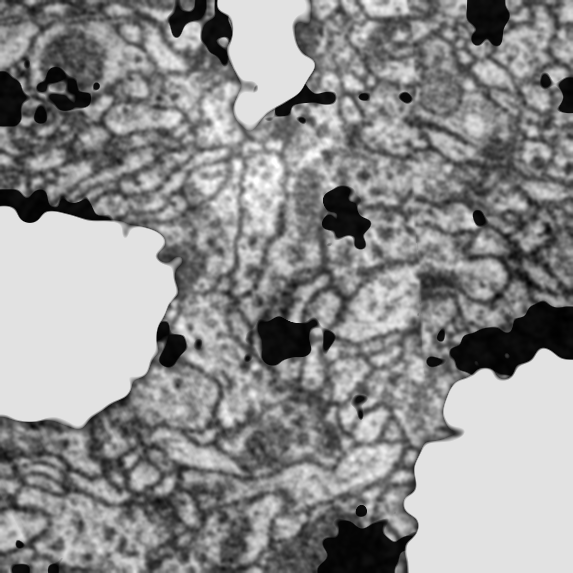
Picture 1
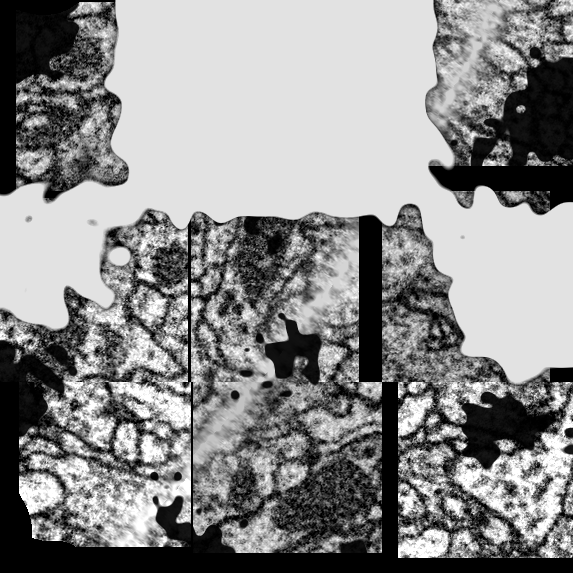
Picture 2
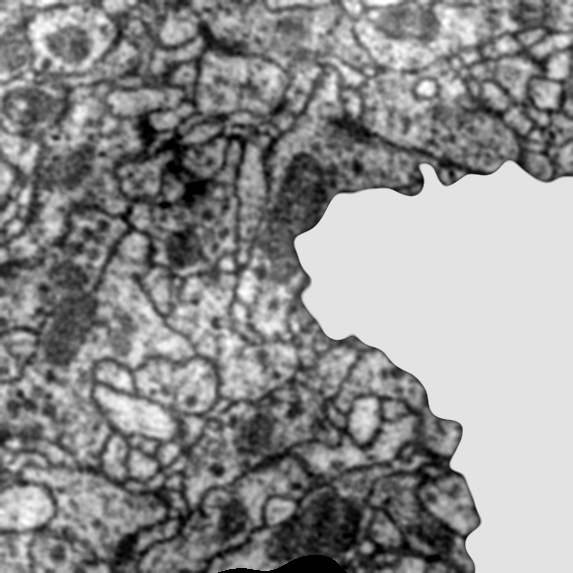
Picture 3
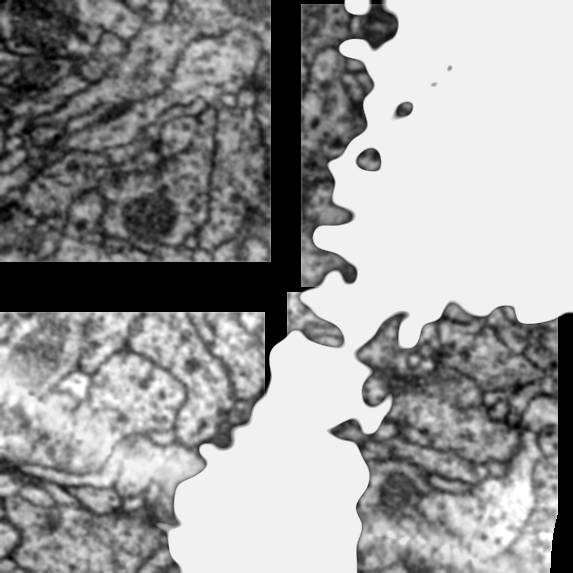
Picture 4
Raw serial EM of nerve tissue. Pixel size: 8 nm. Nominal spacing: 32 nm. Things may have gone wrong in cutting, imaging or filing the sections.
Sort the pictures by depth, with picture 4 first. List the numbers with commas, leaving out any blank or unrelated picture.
4, 1, 2, 3

